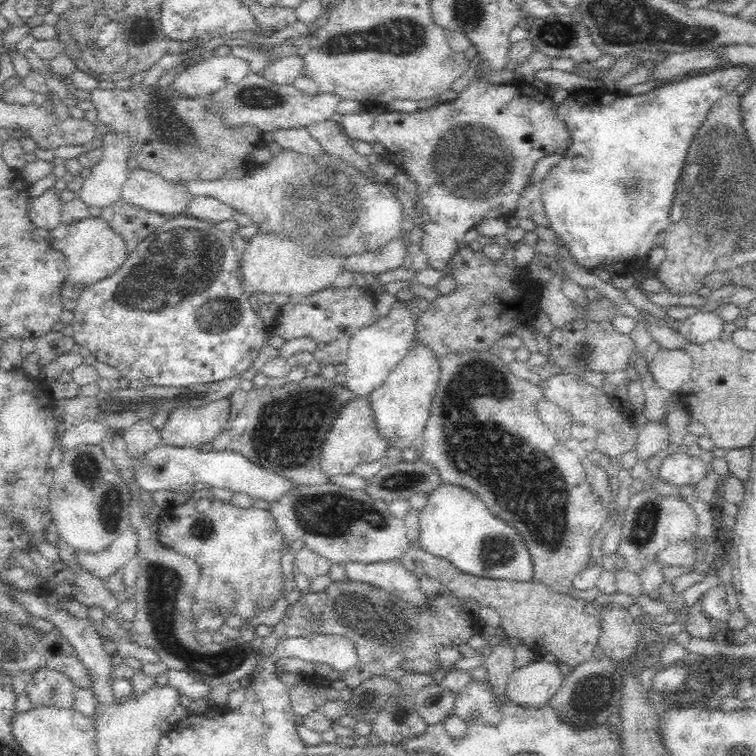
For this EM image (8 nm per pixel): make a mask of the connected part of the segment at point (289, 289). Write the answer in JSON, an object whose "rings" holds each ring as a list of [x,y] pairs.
{"rings":[[[256,233],[246,240],[243,260],[237,264],[237,272],[240,272],[239,287],[246,296],[264,294],[286,294],[308,296],[316,291],[332,287],[334,281],[344,270],[341,267],[343,257],[336,254],[315,256],[306,254],[295,241],[277,235]]]}

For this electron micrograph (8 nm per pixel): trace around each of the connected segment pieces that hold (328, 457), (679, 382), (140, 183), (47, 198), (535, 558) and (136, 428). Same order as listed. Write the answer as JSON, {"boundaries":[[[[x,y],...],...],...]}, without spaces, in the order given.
{"boundaries":[[[[367,397],[348,399],[335,413],[334,422],[330,425],[323,440],[320,453],[320,464],[324,474],[338,476],[354,474],[353,469],[361,463],[374,462],[384,458],[390,442],[382,438],[376,430],[371,406]]],[[[662,349],[649,363],[650,375],[666,390],[676,393],[692,375],[692,358],[684,349]]],[[[136,168],[128,172],[121,198],[160,215],[183,215],[192,200],[192,193],[183,183],[173,183],[158,173]]],[[[52,187],[30,200],[30,217],[33,224],[49,232],[58,228],[61,225],[60,210],[63,203],[60,199],[60,191]]],[[[478,352],[451,353],[439,360],[439,381],[432,404],[430,418],[422,432],[422,442],[414,446],[418,458],[436,472],[441,484],[460,485],[480,496],[486,508],[500,520],[508,522],[518,536],[524,539],[532,560],[534,580],[542,582],[553,592],[572,597],[573,580],[591,562],[592,540],[608,519],[606,505],[582,470],[578,456],[568,450],[546,430],[538,417],[537,404],[543,399],[538,384],[523,380],[511,372],[499,357]]],[[[148,420],[136,422],[134,426],[122,429],[122,437],[125,440],[127,451],[135,460],[144,458],[150,450],[162,444],[159,429]]]]}

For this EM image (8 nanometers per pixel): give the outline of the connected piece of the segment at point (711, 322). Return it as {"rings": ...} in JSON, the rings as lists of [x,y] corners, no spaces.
{"rings":[[[710,306],[701,310],[696,310],[688,318],[679,320],[679,333],[696,344],[704,344],[709,340],[720,337],[724,320],[720,316],[720,311],[712,310]]]}

